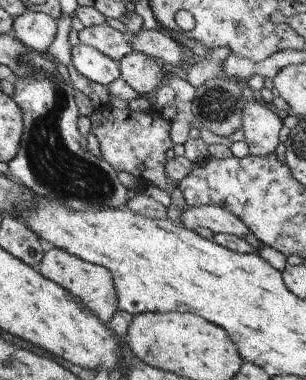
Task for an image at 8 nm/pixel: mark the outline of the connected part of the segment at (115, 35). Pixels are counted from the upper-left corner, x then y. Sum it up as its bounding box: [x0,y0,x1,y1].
[78,23,133,62]

